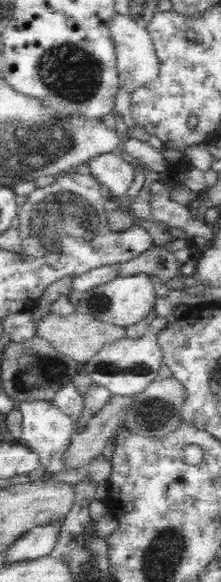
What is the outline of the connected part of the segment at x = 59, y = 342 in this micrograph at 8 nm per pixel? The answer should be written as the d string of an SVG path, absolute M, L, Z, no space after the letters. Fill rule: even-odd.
M49 311L36 322L36 331L39 332L41 337L47 339L57 351L72 357L78 362L87 361L97 349L101 349L102 345L127 336L126 325L117 325L110 321L95 319L90 315L75 311L66 316L55 315L55 313Z

